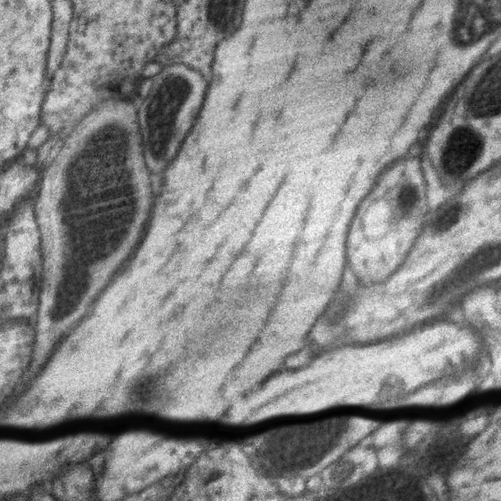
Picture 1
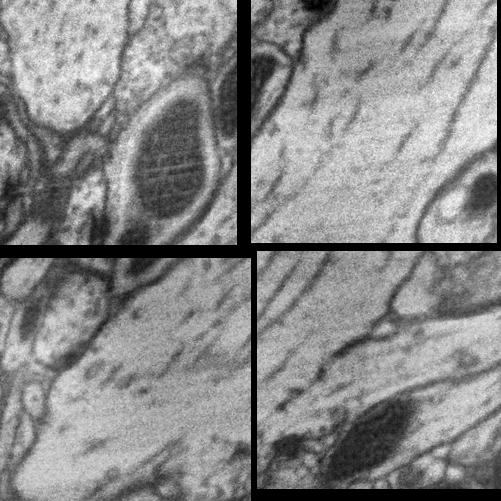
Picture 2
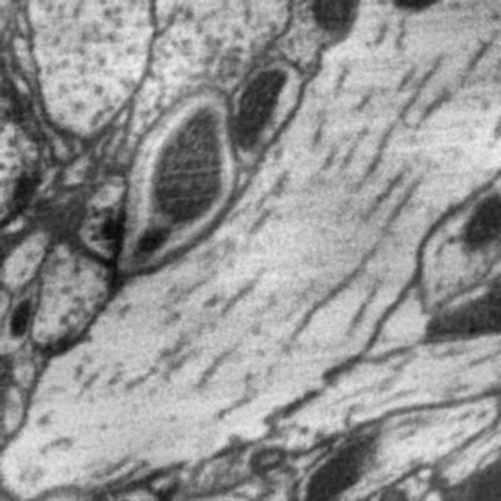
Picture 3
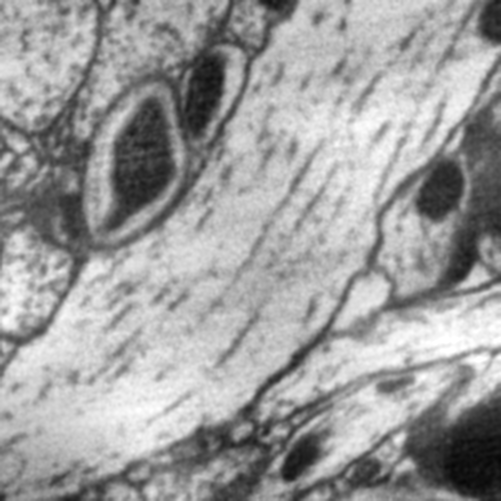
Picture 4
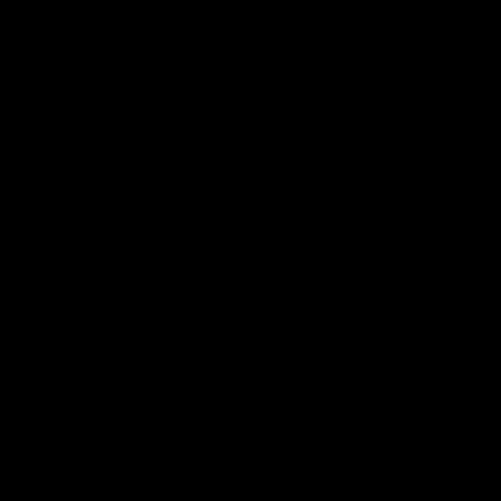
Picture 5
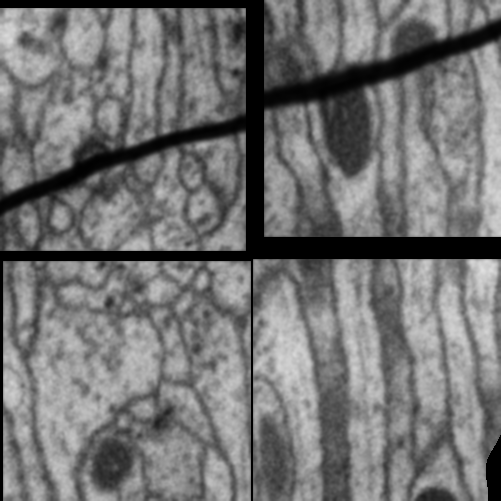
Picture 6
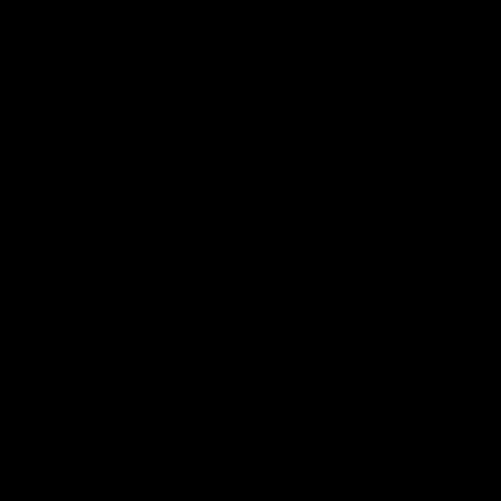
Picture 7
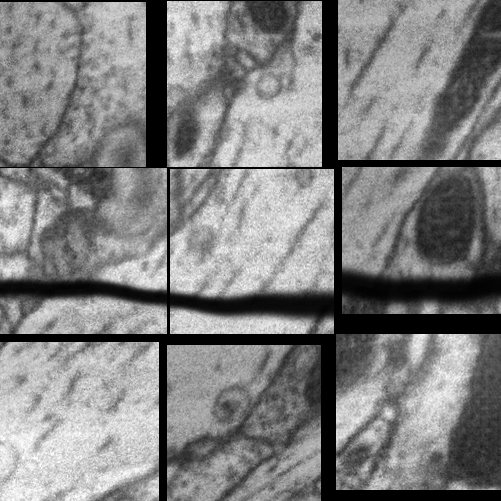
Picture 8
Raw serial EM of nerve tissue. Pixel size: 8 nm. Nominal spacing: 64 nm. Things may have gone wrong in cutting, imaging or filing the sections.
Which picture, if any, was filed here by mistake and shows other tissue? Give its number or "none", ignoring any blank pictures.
6

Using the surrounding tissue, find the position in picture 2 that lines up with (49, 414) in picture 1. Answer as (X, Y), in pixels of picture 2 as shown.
(115, 375)

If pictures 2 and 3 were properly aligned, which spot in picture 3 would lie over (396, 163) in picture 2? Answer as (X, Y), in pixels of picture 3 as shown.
(404, 180)

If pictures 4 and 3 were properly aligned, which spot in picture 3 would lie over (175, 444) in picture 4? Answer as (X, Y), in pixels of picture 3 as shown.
(201, 464)

